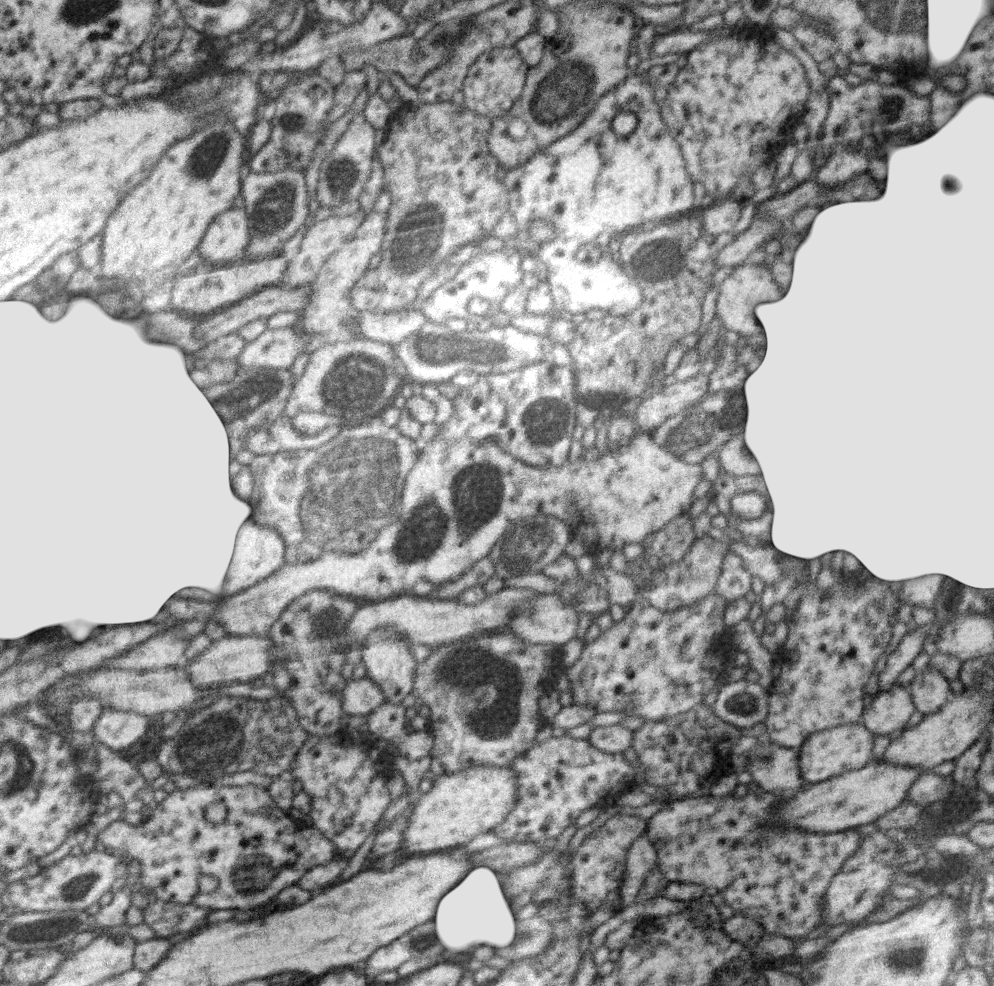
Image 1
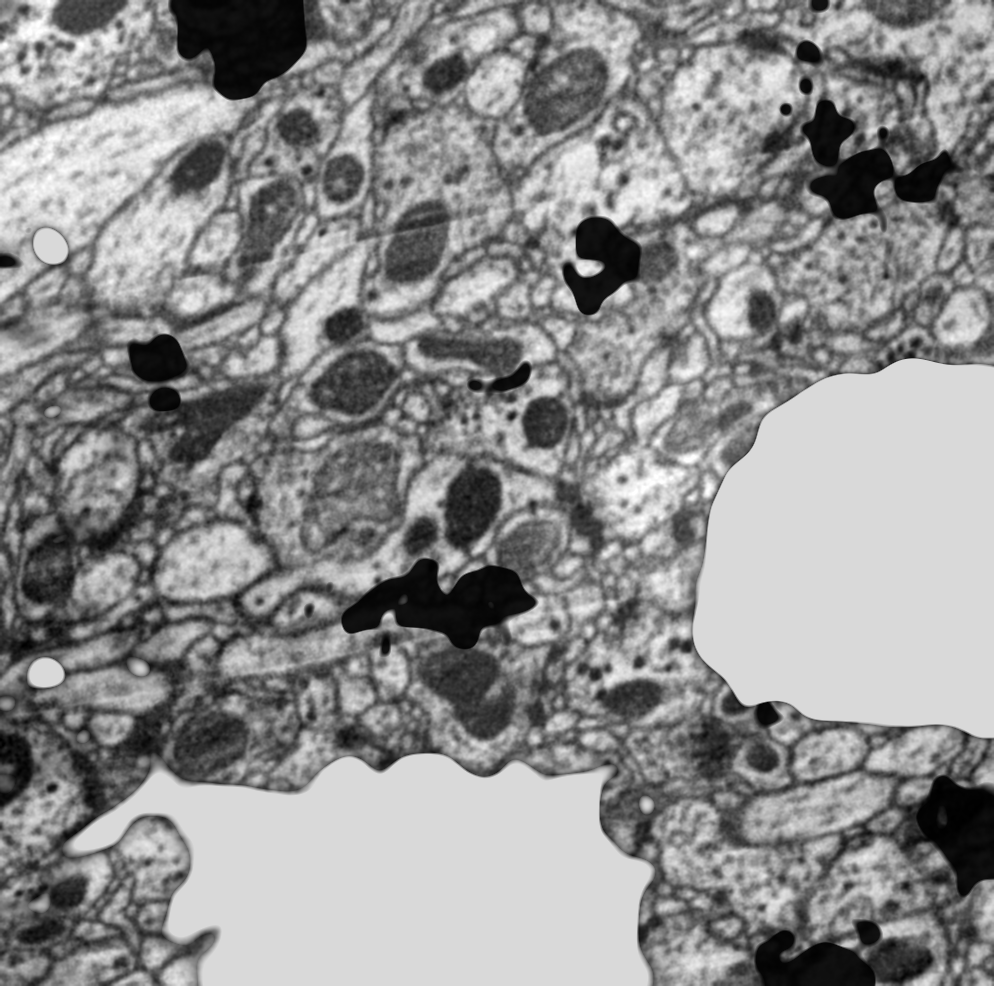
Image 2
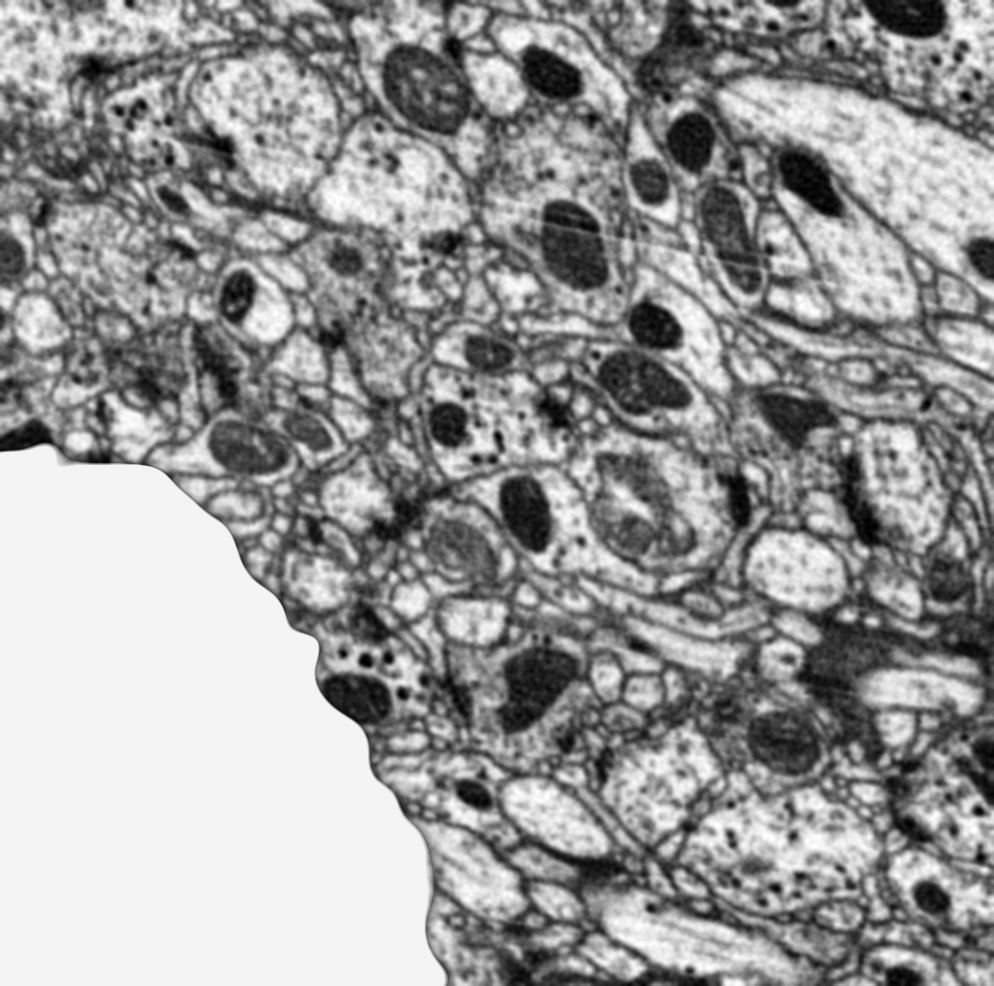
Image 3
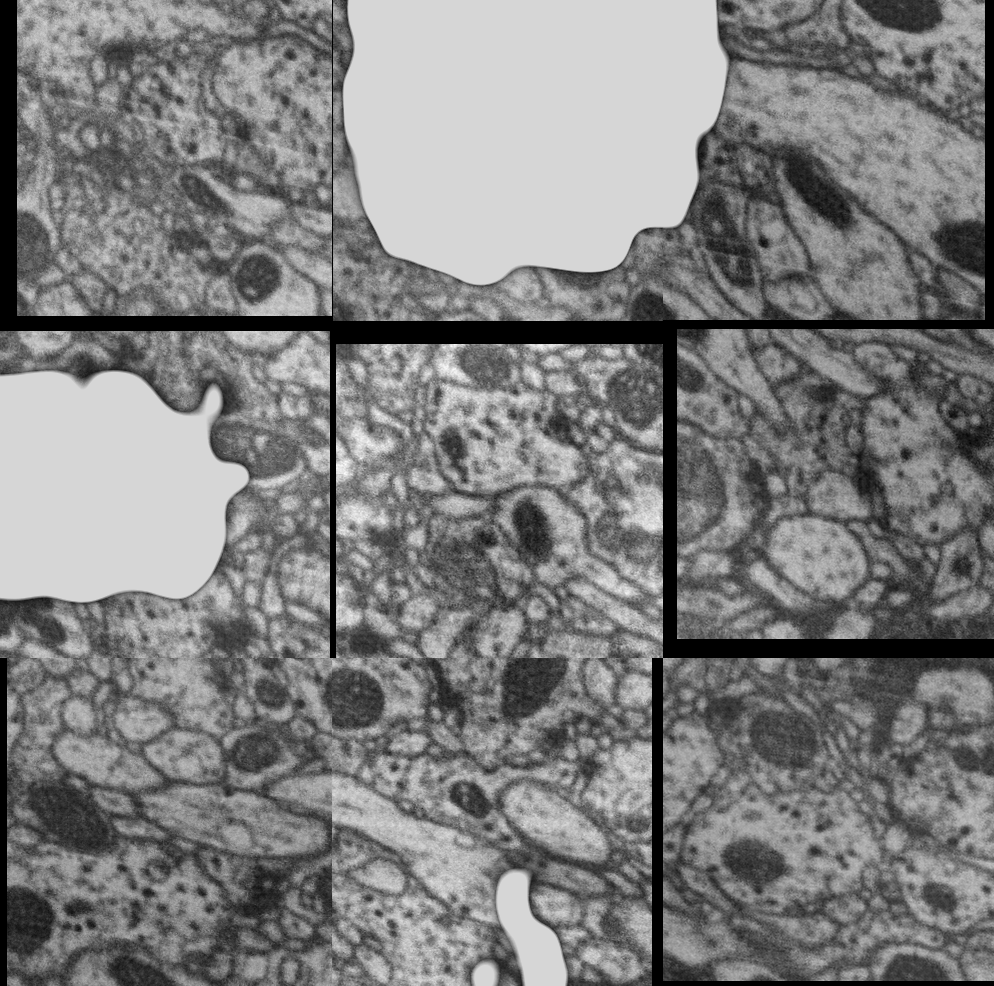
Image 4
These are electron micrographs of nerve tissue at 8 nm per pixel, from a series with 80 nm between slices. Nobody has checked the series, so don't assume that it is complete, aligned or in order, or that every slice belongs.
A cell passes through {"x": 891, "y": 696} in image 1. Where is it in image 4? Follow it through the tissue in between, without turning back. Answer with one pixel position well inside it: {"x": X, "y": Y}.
{"x": 136, "y": 720}

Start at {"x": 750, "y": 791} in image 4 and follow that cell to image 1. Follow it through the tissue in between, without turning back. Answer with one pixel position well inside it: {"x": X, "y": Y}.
{"x": 258, "y": 851}

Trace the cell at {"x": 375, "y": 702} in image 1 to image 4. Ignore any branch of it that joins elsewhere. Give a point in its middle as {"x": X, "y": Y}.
{"x": 633, "y": 691}

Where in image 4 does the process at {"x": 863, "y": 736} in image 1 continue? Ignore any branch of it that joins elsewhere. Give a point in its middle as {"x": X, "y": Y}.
{"x": 185, "y": 756}

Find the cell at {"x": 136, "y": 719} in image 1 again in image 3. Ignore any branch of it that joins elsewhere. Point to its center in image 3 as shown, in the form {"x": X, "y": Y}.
{"x": 896, "y": 729}

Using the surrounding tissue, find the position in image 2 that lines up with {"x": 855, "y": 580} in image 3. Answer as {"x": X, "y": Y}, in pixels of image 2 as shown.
{"x": 138, "y": 580}

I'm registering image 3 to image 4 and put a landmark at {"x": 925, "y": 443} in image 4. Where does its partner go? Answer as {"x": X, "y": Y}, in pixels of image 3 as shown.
{"x": 911, "y": 461}

